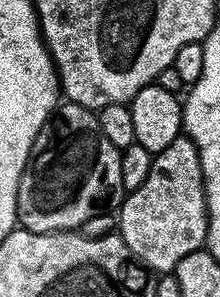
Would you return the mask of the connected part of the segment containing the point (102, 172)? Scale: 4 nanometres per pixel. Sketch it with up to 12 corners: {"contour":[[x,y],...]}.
{"contour":[[64,103],[16,192],[35,233],[79,230],[124,189],[100,118]]}

